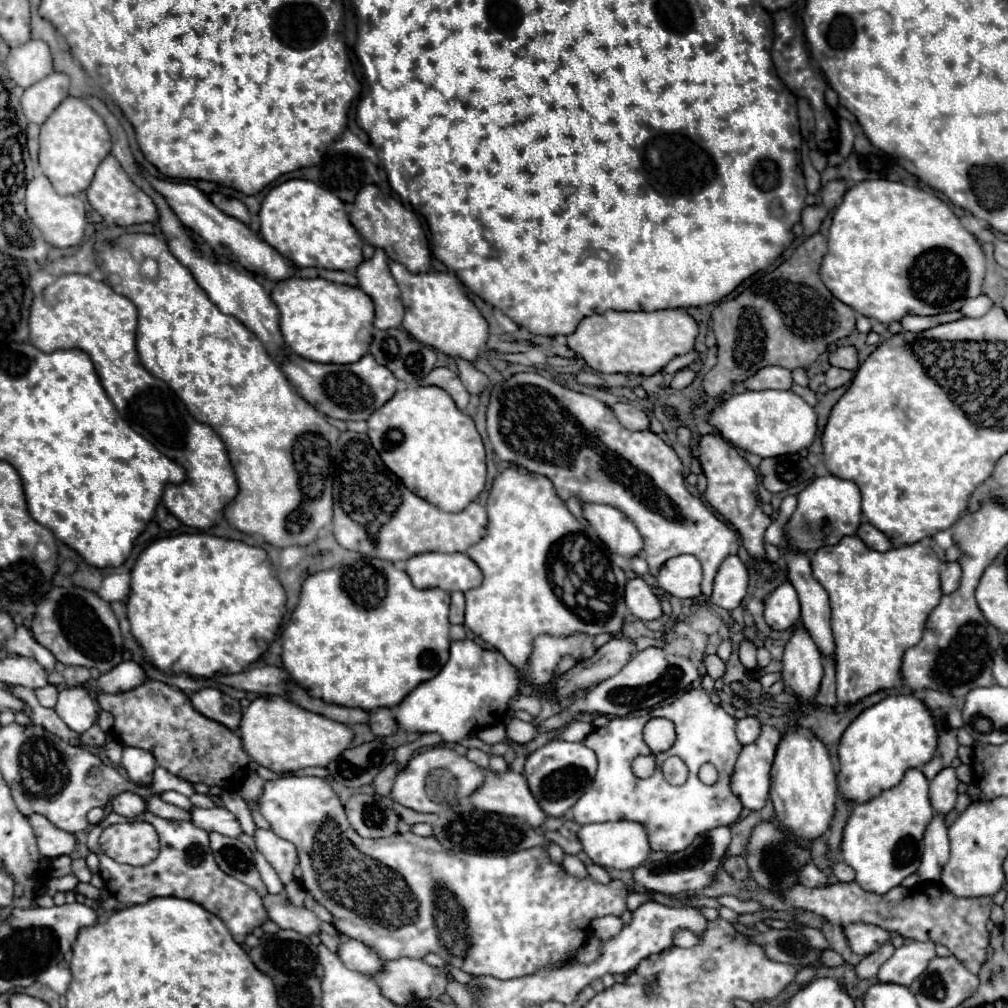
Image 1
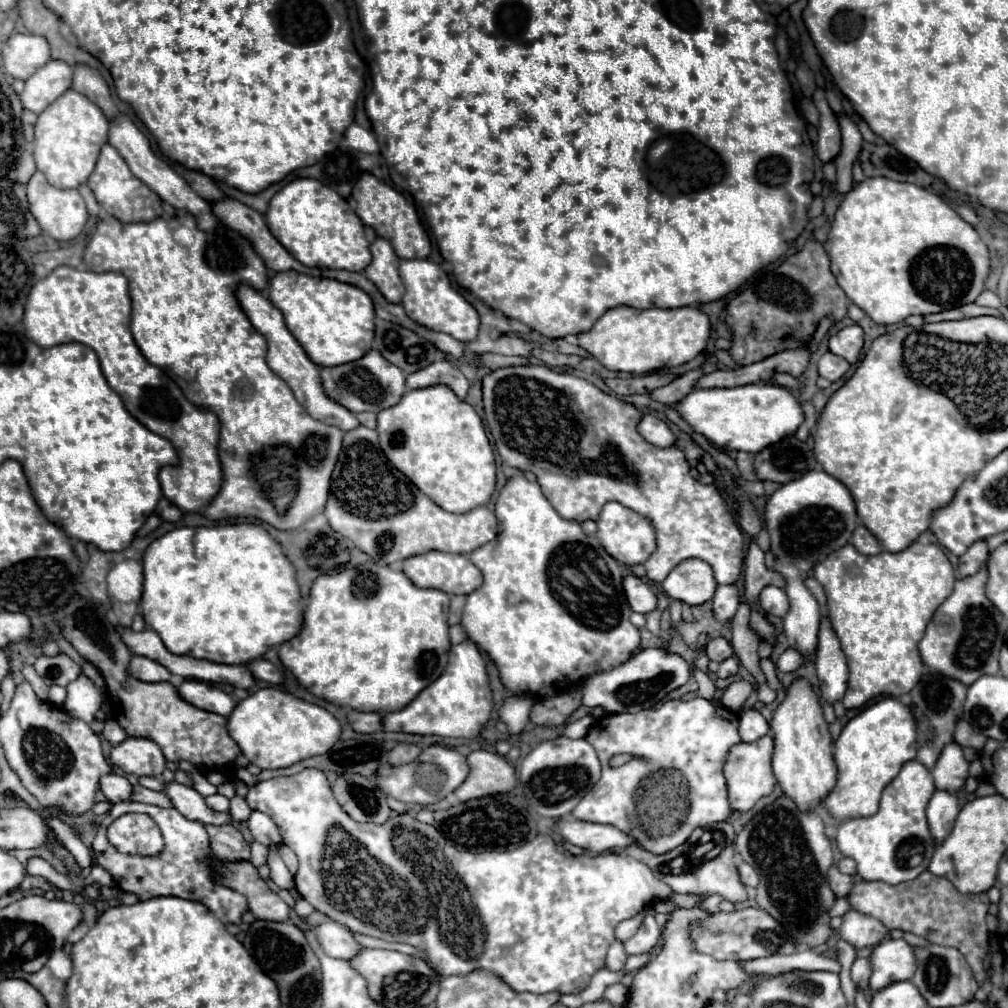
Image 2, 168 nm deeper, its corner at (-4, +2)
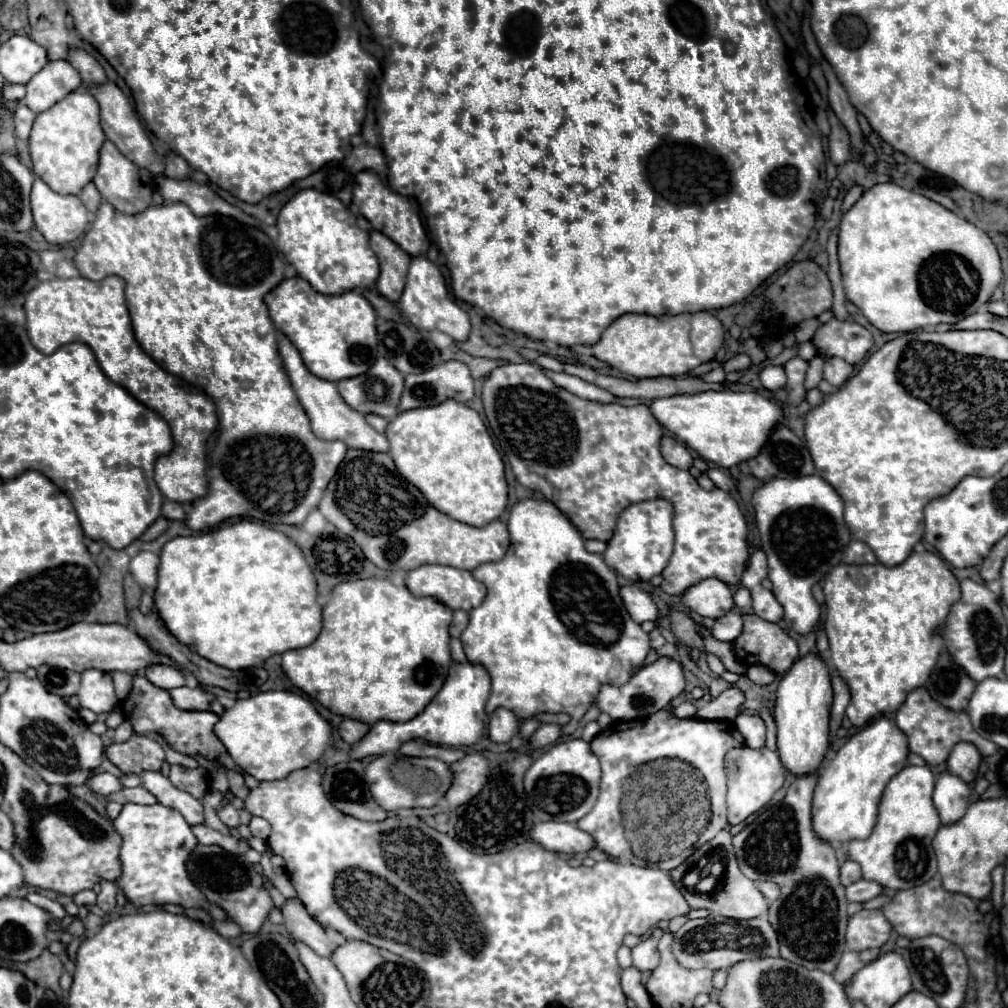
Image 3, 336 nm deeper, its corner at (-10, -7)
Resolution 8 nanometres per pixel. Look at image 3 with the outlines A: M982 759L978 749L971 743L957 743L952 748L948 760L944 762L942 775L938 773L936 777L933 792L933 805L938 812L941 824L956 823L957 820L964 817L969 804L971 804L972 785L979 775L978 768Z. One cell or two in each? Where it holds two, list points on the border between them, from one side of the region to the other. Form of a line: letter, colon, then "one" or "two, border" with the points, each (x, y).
A: two, border (943, 769), (958, 775), (971, 785)

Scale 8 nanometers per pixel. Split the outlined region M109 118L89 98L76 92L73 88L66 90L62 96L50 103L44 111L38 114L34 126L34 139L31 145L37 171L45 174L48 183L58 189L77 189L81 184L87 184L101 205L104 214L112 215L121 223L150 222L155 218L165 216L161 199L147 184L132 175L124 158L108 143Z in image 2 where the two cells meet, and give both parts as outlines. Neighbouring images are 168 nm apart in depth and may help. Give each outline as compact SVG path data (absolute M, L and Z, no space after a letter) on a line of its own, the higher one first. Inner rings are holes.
M73 88L38 114L31 145L37 171L58 189L77 189L87 184L98 161L99 151L108 143L109 118L89 98Z
M110 143L104 144L99 151L98 161L88 178L87 185L92 189L96 201L101 205L104 214L112 215L121 223L150 222L165 216L161 199L147 184L132 175L124 158Z

